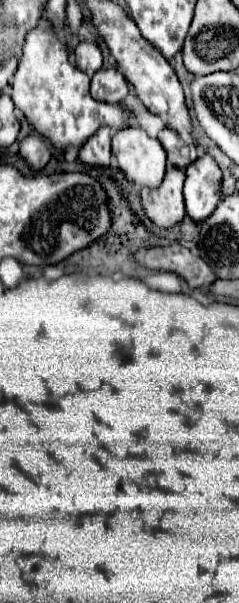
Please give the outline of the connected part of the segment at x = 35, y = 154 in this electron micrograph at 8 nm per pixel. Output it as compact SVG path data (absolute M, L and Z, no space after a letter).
M29 135L19 143L19 155L25 159L31 171L43 171L51 159L51 145L39 135Z

